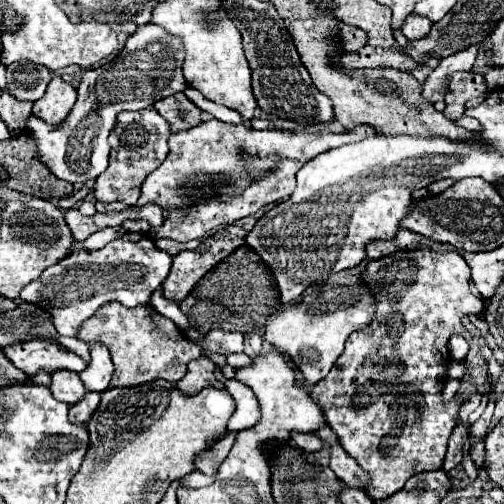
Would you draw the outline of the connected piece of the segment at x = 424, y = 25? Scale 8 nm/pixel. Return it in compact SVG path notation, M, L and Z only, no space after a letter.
M409 15L405 19L405 25L403 25L403 35L409 39L409 41L417 41L421 37L425 37L431 29L431 21L429 19L423 19L423 17L417 17L417 15Z

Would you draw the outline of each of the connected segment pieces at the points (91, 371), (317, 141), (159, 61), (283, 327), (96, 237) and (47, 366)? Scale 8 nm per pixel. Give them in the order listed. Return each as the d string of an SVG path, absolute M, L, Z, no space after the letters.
M93 341L89 343L89 353L91 353L91 363L81 373L81 381L87 391L105 391L109 389L109 379L113 375L113 363L109 351L103 343Z
M219 119L205 121L189 131L171 133L169 137L169 155L163 161L161 167L157 167L153 173L147 175L141 187L139 205L145 203L157 203L163 209L171 207L187 207L189 203L201 203L209 201L211 197L217 197L225 193L225 187L237 185L239 189L247 185L245 169L239 159L239 151L247 151L255 155L253 173L263 171L265 167L273 167L273 163L279 157L291 157L291 159L303 159L309 161L315 155L341 147L345 143L355 143L359 139L365 139L369 135L375 135L373 127L369 125L357 125L353 131L345 133L281 133L281 131L269 131L269 129L249 129L243 123L241 125L229 125Z
M141 25L129 39L127 39L127 45L125 49L109 63L97 67L97 69L91 69L91 71L83 71L81 75L81 83L77 87L77 103L73 107L73 111L67 115L67 119L57 125L57 127L51 127L49 123L41 123L41 119L37 119L35 115L29 117L27 121L27 127L29 131L33 131L33 137L37 139L37 145L39 145L39 151L51 151L53 155L49 155L49 167L59 167L59 165L53 165L55 159L69 159L69 167L73 169L81 169L83 167L83 183L85 181L91 181L91 179L97 179L105 169L107 169L107 161L109 161L109 143L107 143L107 137L109 137L109 131L113 129L113 123L115 123L115 115L123 109L145 109L149 105L153 105L157 99L165 99L177 91L185 91L187 87L187 81L181 73L181 65L183 65L183 45L177 37L169 35L167 31L163 31L161 27L157 25Z
M357 275L333 277L325 283L313 285L305 289L295 305L283 309L265 329L263 339L273 345L279 353L285 353L295 367L305 377L305 387L321 381L343 353L343 345L353 331L359 331L369 325L373 319L373 295L361 287L361 279Z
M109 227L109 229L103 229L103 231L97 231L93 233L91 237L87 237L85 241L75 241L75 245L71 247L71 251L77 251L77 249L101 249L105 247L107 243L115 241L115 239L121 239L123 235L127 233L125 227Z
M43 339L17 343L3 351L7 359L11 359L11 363L27 375L35 375L39 369L45 369L47 373L53 373L57 369L69 369L81 373L87 367L87 361L77 353L63 349L53 341L43 341Z

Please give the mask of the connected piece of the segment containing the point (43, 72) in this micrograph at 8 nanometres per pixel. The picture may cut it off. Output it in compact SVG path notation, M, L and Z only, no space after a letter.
M17 61L7 67L7 89L15 99L37 101L43 97L53 73L37 63Z

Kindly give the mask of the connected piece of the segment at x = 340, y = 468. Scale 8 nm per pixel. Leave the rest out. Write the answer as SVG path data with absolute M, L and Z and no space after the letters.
M335 441L329 445L329 467L335 471L335 475L349 487L359 487L365 489L369 483L369 477L365 475L365 471L353 463L353 459L343 451L343 447Z

